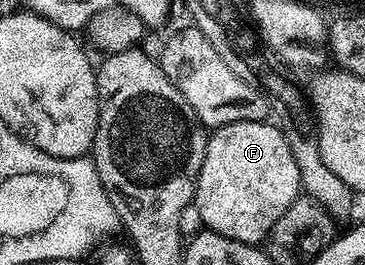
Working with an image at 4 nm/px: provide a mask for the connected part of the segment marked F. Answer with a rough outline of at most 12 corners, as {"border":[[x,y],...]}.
{"border":[[272,121],[208,136],[194,205],[207,230],[260,245],[302,194]]}

